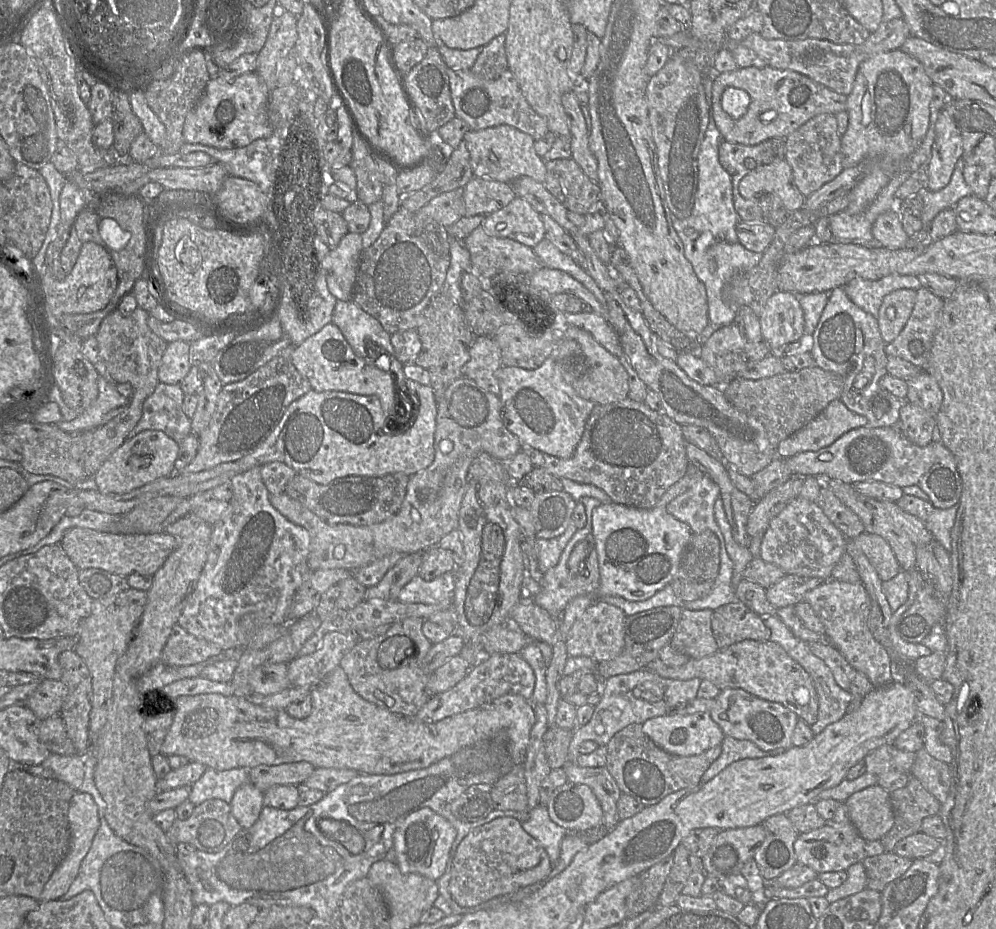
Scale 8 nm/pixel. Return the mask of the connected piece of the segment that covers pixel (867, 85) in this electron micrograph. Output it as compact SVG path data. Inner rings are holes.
M901 49L876 54L859 65L854 86L847 96L846 112L849 122L841 136L843 169L854 167L865 159L877 160L872 170L850 190L849 203L845 211L857 215L867 209L878 194L888 185L894 172L910 157L924 139L930 124L930 104L934 83L926 74L922 64Z

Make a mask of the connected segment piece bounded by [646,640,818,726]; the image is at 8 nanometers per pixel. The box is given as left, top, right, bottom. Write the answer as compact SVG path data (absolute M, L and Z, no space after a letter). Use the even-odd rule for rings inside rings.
M744 640L701 659L690 658L686 664L679 667L667 666L656 658L646 669L662 678L699 678L712 682L720 690L742 689L759 699L781 704L809 726L818 720L818 697L811 677L782 646L770 640Z

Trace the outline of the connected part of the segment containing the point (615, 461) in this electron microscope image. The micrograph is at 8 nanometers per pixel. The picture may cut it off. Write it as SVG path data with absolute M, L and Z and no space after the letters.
M626 397L615 403L595 405L586 421L581 440L571 457L558 458L528 445L522 445L521 451L529 456L534 467L543 468L558 478L597 486L616 504L651 509L663 494L686 474L689 461L685 445L681 425L665 413L651 410L644 402Z

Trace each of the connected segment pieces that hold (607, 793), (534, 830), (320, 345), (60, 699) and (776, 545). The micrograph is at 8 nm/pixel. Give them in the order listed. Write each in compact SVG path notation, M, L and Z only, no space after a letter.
M567 760L562 769L567 782L586 785L592 790L603 811L602 825L608 830L614 829L619 823L617 802L621 791L606 767L583 768Z
M540 804L528 810L527 819L521 823L521 826L543 846L553 869L560 857L562 840L570 832L555 824L548 815L547 807Z
M333 323L327 324L324 326L318 333L312 335L306 339L303 343L296 346L292 353L292 363L298 372L303 375L311 384L312 390L316 392L325 392L325 391L341 391L363 396L376 396L378 397L383 411L386 413L386 416L389 416L385 424L393 424L395 421L396 426L402 422L406 417L406 405L407 399L411 404L411 400L405 396L405 407L401 397L399 396L398 391L394 387L394 380L391 375L383 370L380 370L375 365L366 364L365 359L357 356L352 347L349 345L345 337L343 336L340 329Z
M42 680L27 700L26 707L42 721L59 715L68 694L68 689L60 680Z
M796 497L774 517L764 533L761 546L760 558L768 563L781 568L787 575L798 575L803 577L817 577L828 581L832 570L839 562L842 555L846 553L847 538L824 514L817 502L809 501L802 497Z

